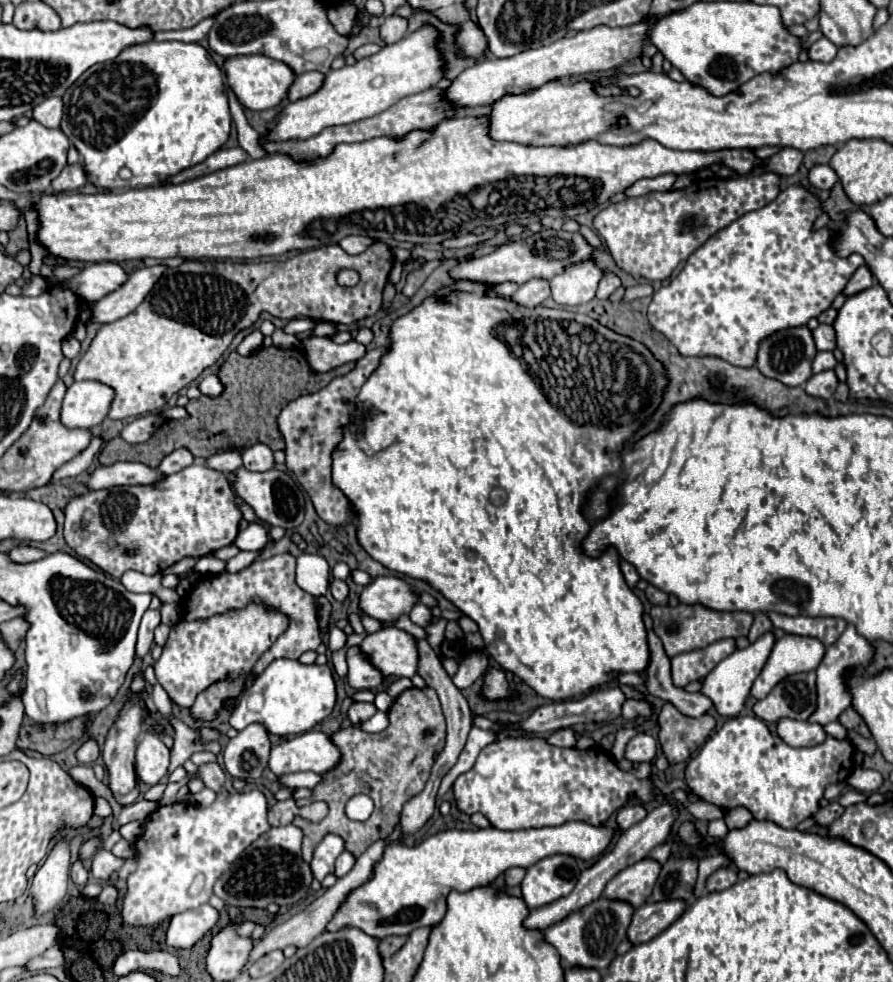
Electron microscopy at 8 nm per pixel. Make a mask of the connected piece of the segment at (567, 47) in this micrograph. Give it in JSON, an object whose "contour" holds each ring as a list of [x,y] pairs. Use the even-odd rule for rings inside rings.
{"contour":[[[647,20],[627,26],[627,28],[609,28],[597,26],[591,30],[577,32],[571,38],[561,38],[549,46],[541,46],[535,50],[525,50],[523,54],[515,54],[511,58],[487,58],[465,72],[461,72],[455,82],[447,88],[447,100],[457,108],[477,108],[489,106],[495,98],[503,94],[521,94],[549,82],[551,78],[569,78],[569,76],[587,76],[597,72],[615,70],[625,60],[633,60],[641,56],[641,46],[649,40]]]}

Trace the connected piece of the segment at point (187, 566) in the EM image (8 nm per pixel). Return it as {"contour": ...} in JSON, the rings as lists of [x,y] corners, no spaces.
{"contour":[[[183,558],[181,562],[177,562],[177,564],[173,564],[173,566],[169,566],[163,574],[175,574],[175,576],[187,576],[191,570],[193,570],[193,566],[197,564],[197,558]]]}

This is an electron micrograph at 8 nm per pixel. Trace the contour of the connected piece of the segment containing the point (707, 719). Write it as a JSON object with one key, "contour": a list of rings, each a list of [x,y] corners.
{"contour":[[[667,702],[659,712],[659,744],[669,764],[687,762],[705,744],[713,728],[715,718],[711,714],[689,718]]]}

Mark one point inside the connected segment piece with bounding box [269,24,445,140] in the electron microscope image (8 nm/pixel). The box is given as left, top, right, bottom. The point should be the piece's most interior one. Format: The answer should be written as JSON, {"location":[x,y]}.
{"location":[413,64]}

